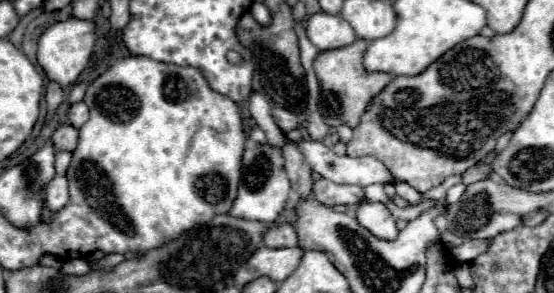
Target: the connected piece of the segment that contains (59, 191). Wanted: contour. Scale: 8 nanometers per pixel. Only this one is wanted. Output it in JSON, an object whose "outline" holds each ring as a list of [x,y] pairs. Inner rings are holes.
{"outline":[[[56,175],[46,187],[46,205],[50,211],[58,211],[68,203],[68,179],[64,175]]]}

